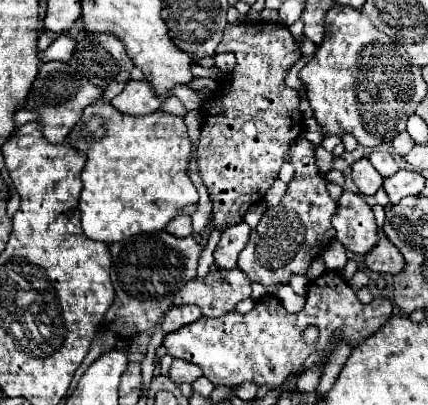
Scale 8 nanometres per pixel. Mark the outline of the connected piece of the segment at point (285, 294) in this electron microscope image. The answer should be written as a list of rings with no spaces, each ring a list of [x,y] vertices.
[[[277,287],[277,293],[279,293],[279,299],[283,303],[283,307],[289,311],[289,313],[299,313],[303,307],[305,307],[305,299],[295,295],[291,291],[291,287]]]

